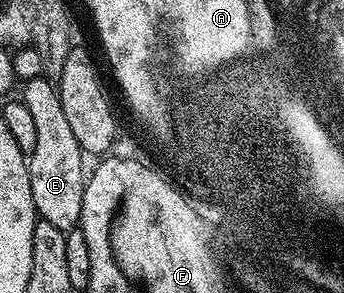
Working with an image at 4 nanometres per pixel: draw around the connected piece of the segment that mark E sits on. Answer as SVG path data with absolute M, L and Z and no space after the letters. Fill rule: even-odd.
M42 75L26 81L22 87L21 101L32 115L37 135L36 147L28 157L35 210L42 221L54 224L66 232L79 223L85 181L85 156L70 129L54 83Z

